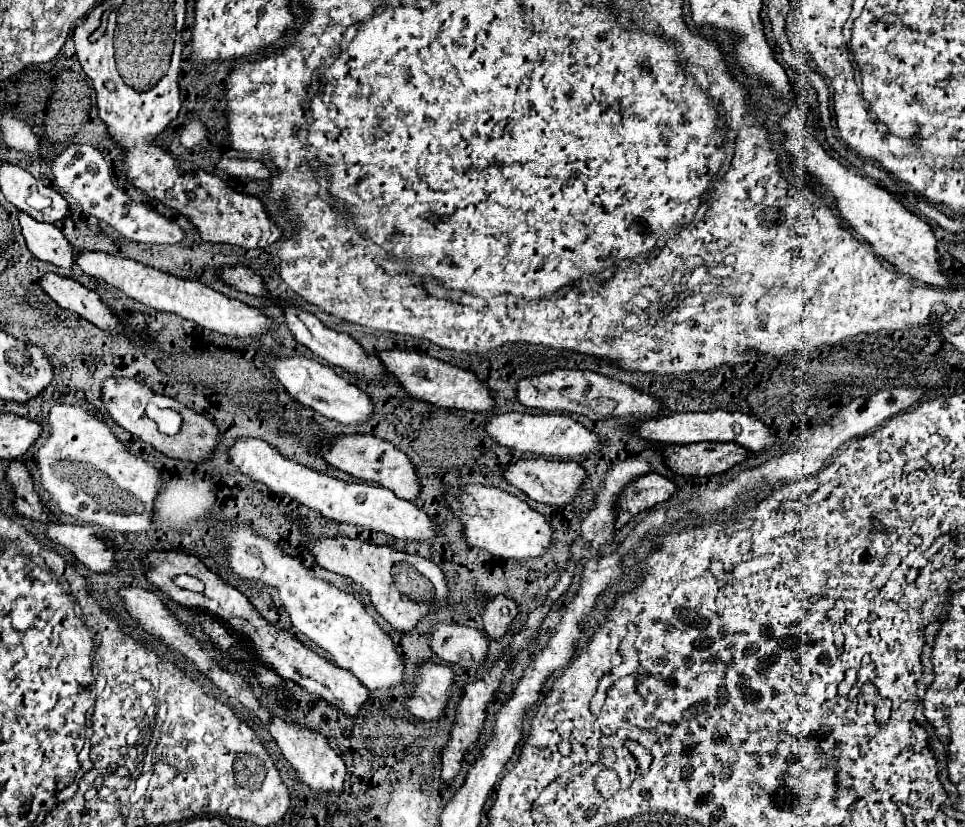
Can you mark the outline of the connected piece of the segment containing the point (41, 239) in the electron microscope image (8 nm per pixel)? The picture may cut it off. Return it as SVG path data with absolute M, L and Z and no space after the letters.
M20 211L18 217L20 217L20 225L22 225L22 235L34 257L38 257L42 261L50 261L60 267L74 265L74 249L56 225L40 223L24 211Z

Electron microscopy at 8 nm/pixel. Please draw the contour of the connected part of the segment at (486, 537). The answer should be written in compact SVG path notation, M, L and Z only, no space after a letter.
M468 485L458 497L448 497L460 523L464 523L464 537L470 545L490 551L494 557L502 559L536 559L550 553L554 545L554 527L538 511L534 511L526 501L518 499L496 487Z

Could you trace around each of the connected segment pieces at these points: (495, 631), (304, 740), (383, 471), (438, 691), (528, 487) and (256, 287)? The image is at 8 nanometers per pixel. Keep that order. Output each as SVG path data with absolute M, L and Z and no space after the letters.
M504 595L492 597L486 605L486 609L482 611L482 627L490 639L498 641L508 633L516 615L518 615L516 601L508 599Z
M272 717L270 727L268 727L272 739L276 741L276 745L280 747L282 755L286 757L286 761L294 767L296 775L300 777L302 783L306 783L310 789L314 791L326 791L326 793L336 793L340 795L344 791L344 777L346 777L346 765L344 761L330 749L328 741L324 735L308 731L308 729L298 729L292 723L282 721L280 717Z
M358 433L358 435L346 435L346 437L334 437L330 443L330 449L322 449L320 455L334 467L346 471L352 477L374 481L378 485L384 485L386 489L394 491L396 497L402 497L406 501L416 501L422 493L418 471L412 463L412 459L402 453L398 447L394 447L388 441L382 441L374 435Z
M430 661L420 663L416 689L410 693L406 709L424 721L438 721L444 717L450 701L450 689L456 681L456 673L448 665L436 665Z
M526 459L526 461L518 461L510 465L504 471L504 477L508 483L522 489L530 499L544 503L544 505L562 507L562 505L572 503L582 493L588 473L584 471L584 467L580 467L574 461L564 463L564 461L548 461L548 459Z
M226 267L222 271L222 281L234 285L238 291L244 291L244 293L252 293L252 295L260 295L260 297L266 295L262 279L246 267Z

